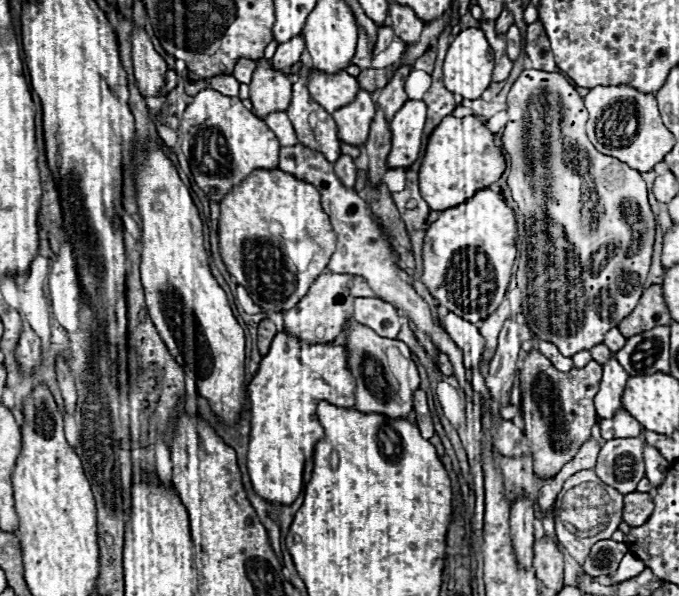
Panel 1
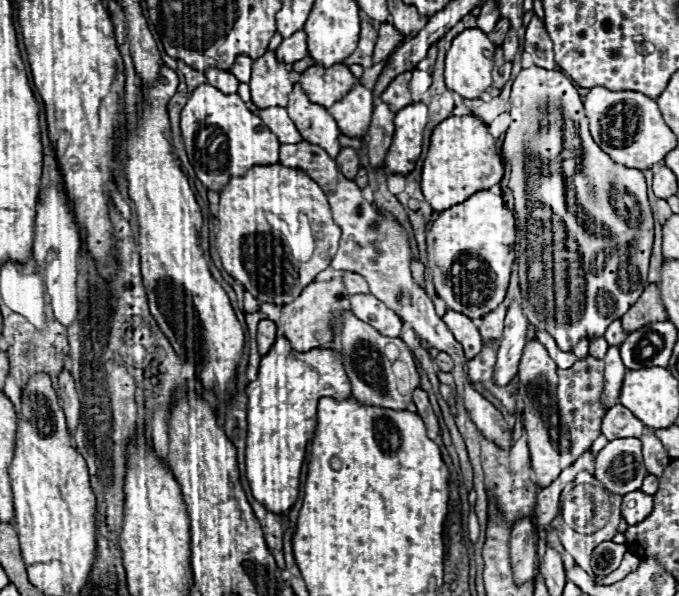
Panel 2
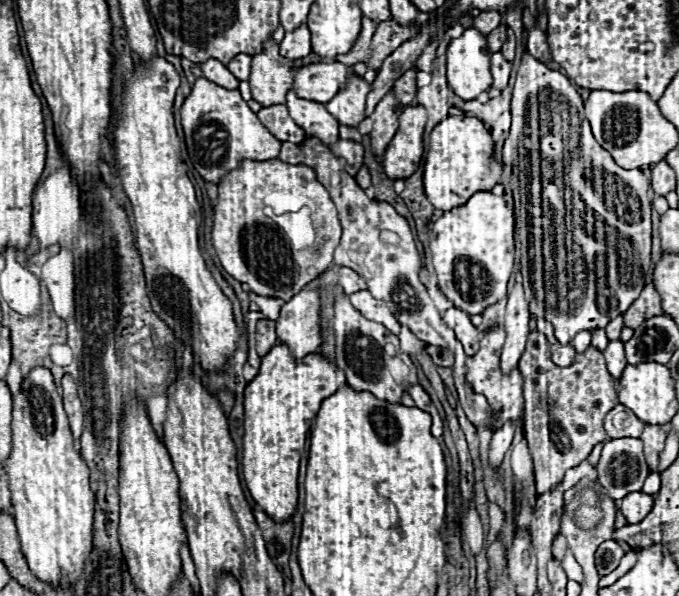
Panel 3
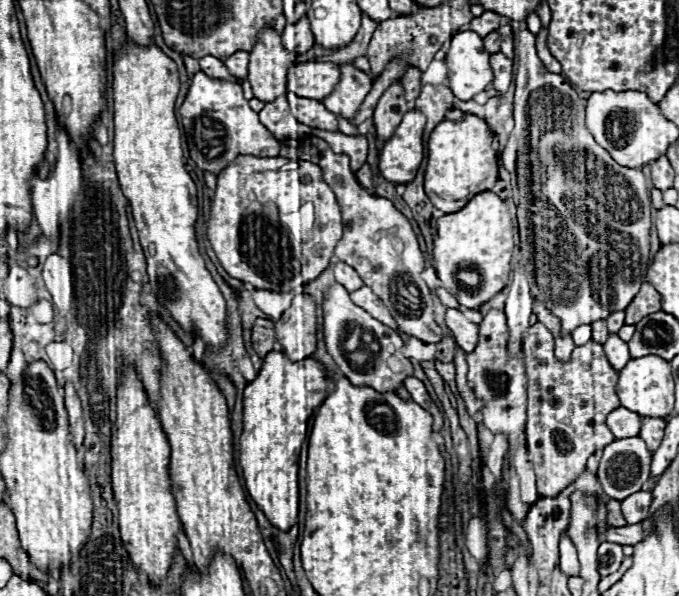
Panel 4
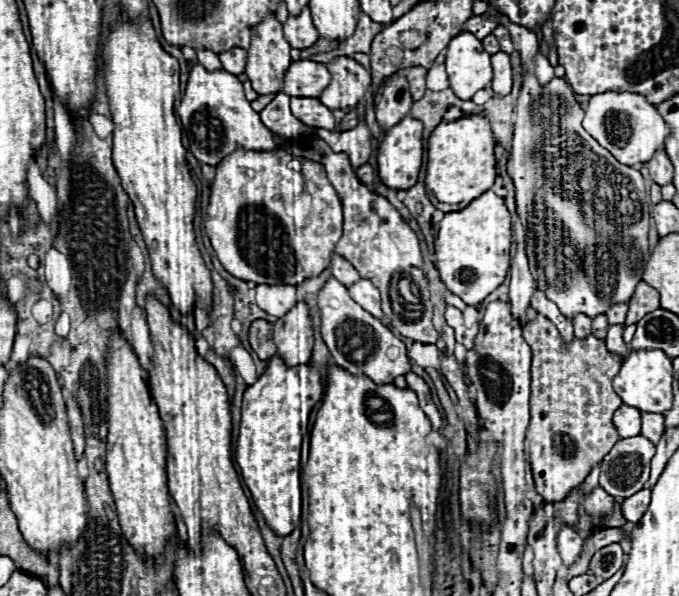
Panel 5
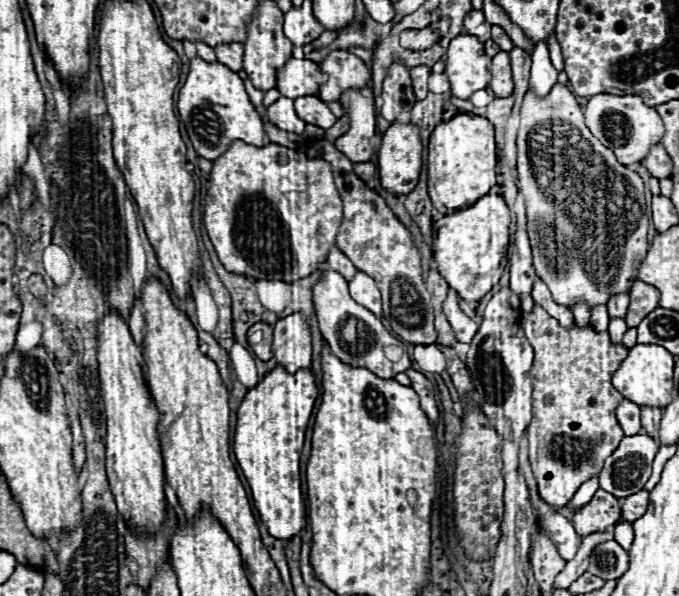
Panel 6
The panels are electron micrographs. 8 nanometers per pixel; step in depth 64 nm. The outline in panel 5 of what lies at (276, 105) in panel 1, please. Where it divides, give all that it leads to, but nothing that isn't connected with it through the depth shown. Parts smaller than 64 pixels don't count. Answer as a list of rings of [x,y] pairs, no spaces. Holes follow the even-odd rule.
[[[270,14],[262,24],[254,26],[252,44],[248,48],[246,76],[252,88],[260,96],[282,92],[284,74],[290,62],[290,46],[284,40],[282,24]]]

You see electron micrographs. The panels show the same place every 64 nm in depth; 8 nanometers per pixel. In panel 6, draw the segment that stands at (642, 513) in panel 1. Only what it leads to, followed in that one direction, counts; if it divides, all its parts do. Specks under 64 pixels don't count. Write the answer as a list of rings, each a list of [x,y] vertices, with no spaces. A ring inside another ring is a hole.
[[[642,490],[642,492],[636,492],[634,496],[628,496],[622,504],[622,518],[626,522],[634,522],[638,520],[640,516],[644,516],[646,512],[646,506],[648,506],[648,492]]]

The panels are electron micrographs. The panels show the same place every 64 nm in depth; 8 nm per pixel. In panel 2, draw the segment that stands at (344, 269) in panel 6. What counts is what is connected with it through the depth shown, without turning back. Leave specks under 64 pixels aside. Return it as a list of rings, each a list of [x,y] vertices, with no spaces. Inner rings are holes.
[[[344,272],[344,284],[348,294],[370,294],[366,280],[360,274],[354,272]]]

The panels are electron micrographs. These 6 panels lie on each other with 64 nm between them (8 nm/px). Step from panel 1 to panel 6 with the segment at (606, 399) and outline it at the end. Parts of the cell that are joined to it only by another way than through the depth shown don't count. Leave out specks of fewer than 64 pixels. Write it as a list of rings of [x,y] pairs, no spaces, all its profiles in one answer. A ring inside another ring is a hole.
[[[612,318],[610,326],[608,326],[608,334],[610,334],[612,344],[622,344],[622,336],[626,330],[628,330],[628,326],[622,318]]]

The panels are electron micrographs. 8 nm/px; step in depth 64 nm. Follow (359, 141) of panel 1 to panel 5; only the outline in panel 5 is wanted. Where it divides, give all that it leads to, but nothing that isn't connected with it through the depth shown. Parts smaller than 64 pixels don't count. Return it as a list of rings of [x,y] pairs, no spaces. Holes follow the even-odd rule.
[[[340,56],[326,64],[332,72],[332,84],[322,92],[320,102],[330,110],[350,110],[370,90],[370,72],[356,60]]]

